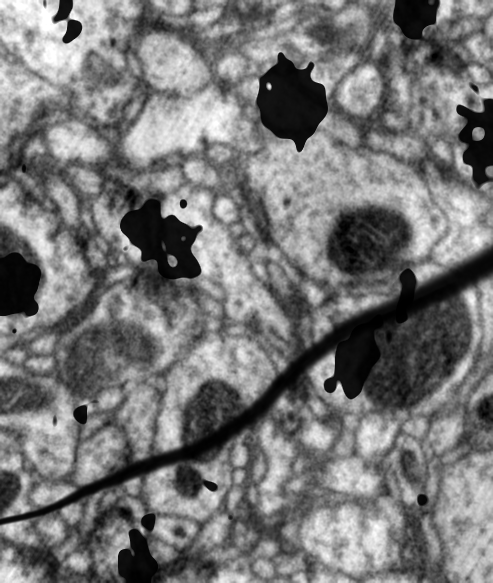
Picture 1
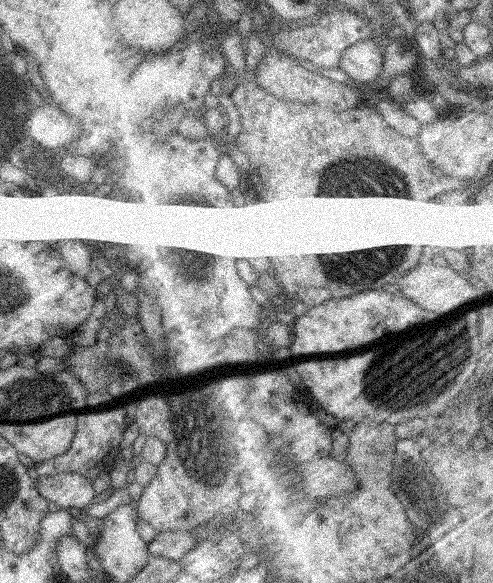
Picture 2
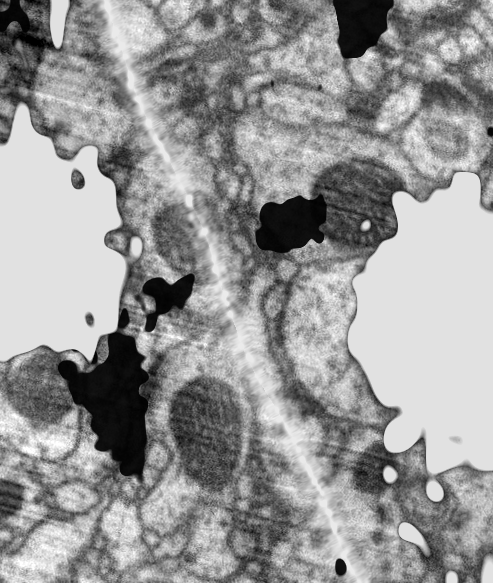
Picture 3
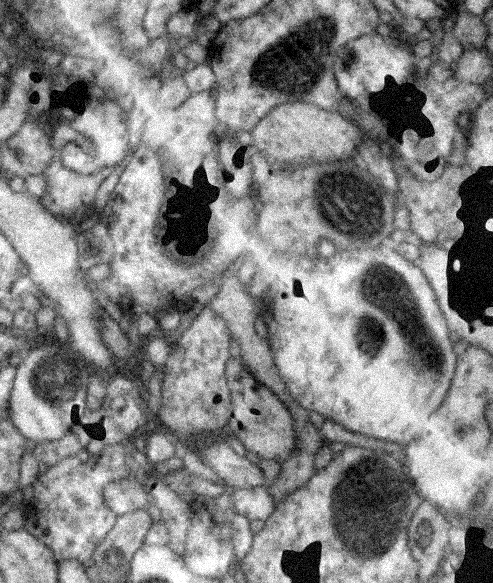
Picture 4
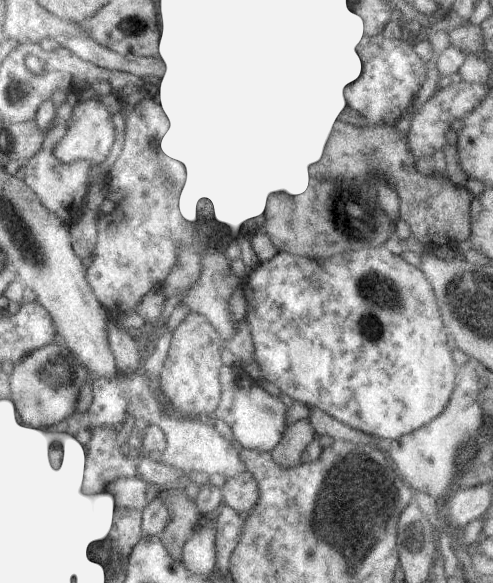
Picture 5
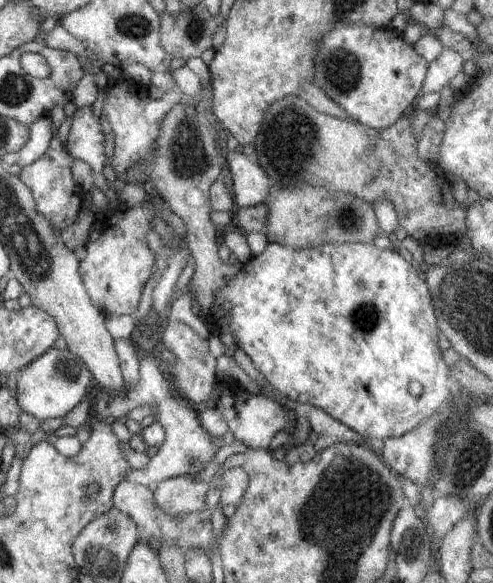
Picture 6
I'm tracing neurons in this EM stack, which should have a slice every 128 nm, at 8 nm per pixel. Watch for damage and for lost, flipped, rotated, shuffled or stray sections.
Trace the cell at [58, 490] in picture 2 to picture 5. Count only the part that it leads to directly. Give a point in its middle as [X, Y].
[129, 493]

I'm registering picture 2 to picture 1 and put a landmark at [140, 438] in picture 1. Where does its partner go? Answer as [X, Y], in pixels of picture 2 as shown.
[131, 421]

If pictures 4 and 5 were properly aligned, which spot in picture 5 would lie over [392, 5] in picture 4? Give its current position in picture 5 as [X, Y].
[398, 12]

